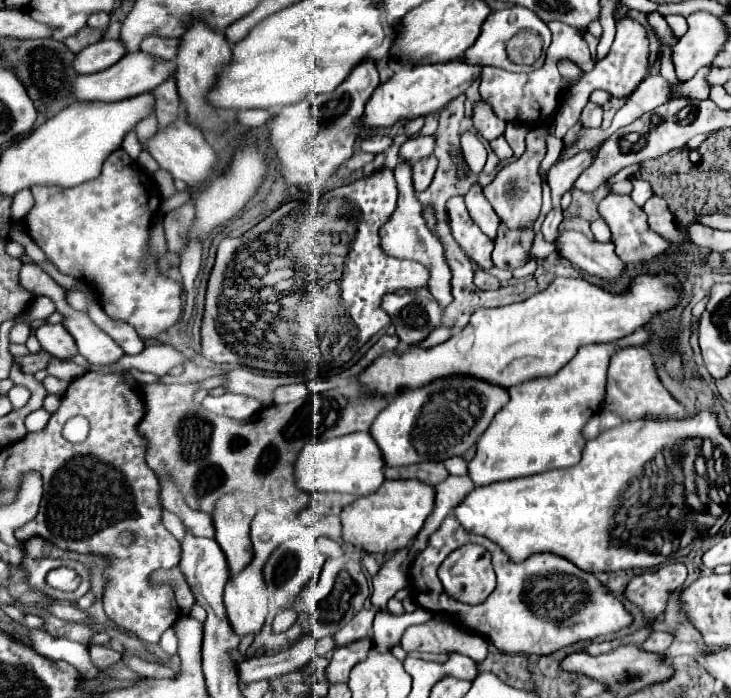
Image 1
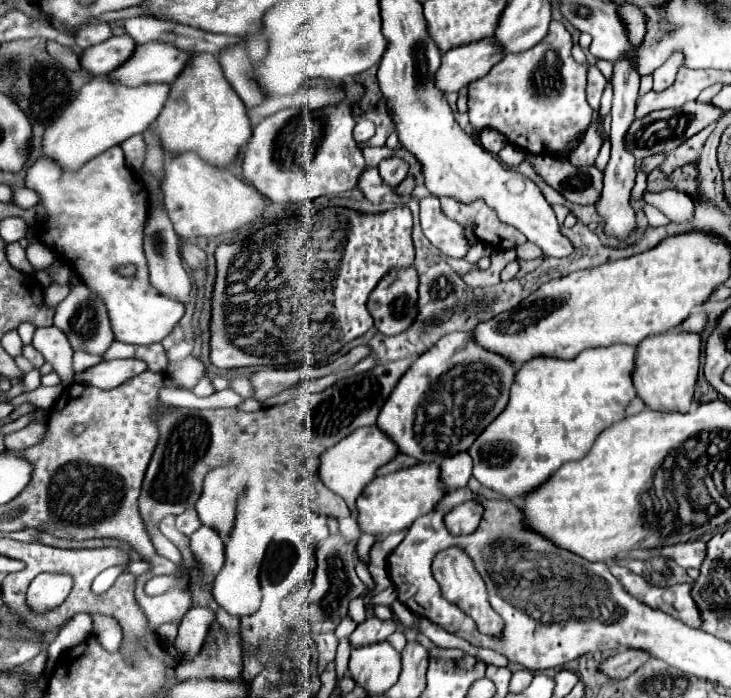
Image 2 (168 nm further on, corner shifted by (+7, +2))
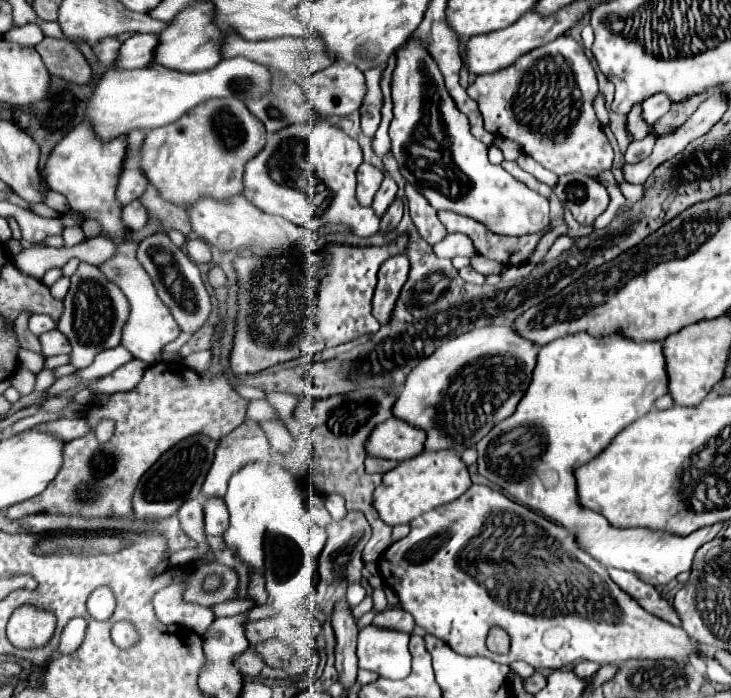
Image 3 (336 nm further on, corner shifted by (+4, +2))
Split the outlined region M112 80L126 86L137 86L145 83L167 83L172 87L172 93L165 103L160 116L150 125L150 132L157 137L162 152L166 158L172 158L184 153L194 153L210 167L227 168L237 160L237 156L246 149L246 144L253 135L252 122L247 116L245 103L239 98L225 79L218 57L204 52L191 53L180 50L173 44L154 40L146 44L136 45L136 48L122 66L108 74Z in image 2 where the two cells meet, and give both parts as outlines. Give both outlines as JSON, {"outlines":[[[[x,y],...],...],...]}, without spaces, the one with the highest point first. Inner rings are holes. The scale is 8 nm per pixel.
{"outlines":[[[[154,40],[136,45],[129,60],[108,76],[126,86],[145,83],[170,85],[183,72],[192,57],[191,52],[180,50],[167,42]]],[[[193,53],[183,72],[170,84],[172,93],[160,116],[150,125],[166,158],[194,153],[210,167],[227,168],[246,149],[253,135],[245,103],[225,79],[218,57]]]]}

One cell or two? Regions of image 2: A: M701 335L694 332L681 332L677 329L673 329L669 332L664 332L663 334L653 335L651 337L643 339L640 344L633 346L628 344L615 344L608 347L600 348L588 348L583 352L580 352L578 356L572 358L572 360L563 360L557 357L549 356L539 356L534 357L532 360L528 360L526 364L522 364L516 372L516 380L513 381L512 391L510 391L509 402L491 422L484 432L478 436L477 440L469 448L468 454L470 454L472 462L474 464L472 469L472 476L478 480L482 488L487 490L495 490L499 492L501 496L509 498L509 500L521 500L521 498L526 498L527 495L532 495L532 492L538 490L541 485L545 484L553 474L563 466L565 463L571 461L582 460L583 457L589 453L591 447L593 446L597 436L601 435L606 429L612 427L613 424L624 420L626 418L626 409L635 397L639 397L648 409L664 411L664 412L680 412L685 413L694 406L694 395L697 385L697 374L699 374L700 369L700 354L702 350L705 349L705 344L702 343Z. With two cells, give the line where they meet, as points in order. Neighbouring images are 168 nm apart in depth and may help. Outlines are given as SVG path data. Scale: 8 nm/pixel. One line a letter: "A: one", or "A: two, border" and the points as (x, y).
A: two, border (636, 346), (635, 369), (632, 381), (638, 396)

